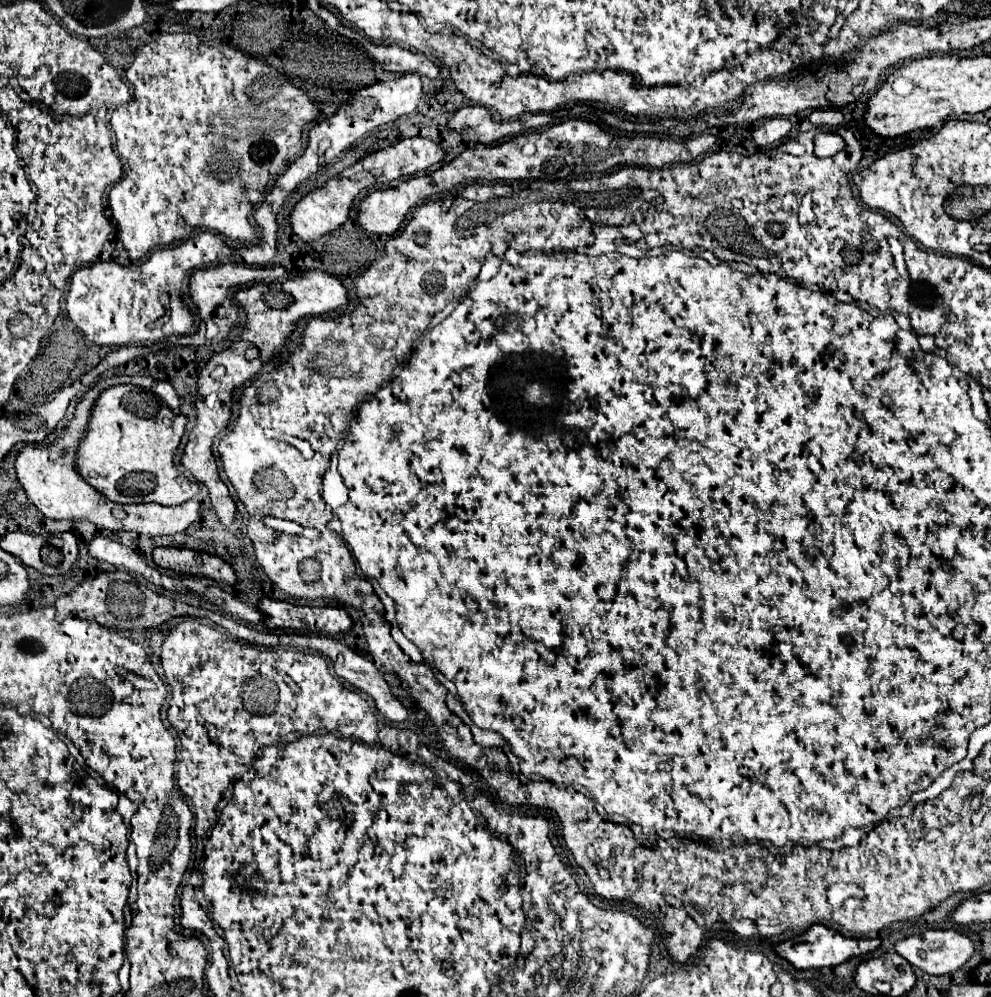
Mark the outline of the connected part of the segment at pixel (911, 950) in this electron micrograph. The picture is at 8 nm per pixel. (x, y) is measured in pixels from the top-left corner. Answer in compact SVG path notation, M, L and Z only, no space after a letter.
M926 930L894 944L894 950L904 956L910 966L928 974L950 974L970 960L974 944L956 930Z

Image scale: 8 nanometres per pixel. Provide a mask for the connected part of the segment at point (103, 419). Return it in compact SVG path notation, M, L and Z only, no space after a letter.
M134 384L110 386L94 402L88 430L76 446L74 466L92 488L112 502L182 504L198 494L198 484L182 476L174 464L174 450L184 436L184 426L186 418L172 414L156 394Z

